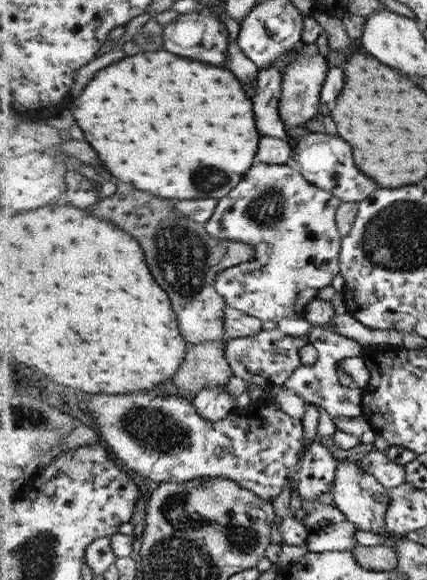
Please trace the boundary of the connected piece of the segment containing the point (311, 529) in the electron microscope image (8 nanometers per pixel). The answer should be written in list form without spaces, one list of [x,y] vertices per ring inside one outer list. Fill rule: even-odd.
[[[294,485],[295,490],[293,490],[293,495],[291,496],[291,502],[289,506],[289,511],[292,511],[292,516],[294,517],[294,511],[295,510],[305,510],[308,513],[308,516],[304,521],[301,521],[303,525],[306,527],[306,530],[308,531],[308,538],[306,541],[306,547],[309,552],[315,552],[315,553],[323,553],[326,551],[347,551],[349,552],[351,548],[354,548],[358,545],[356,542],[356,531],[357,526],[352,523],[352,521],[349,521],[347,518],[347,515],[344,515],[344,512],[340,510],[340,508],[337,508],[336,505],[333,504],[321,504],[317,499],[315,501],[305,501],[304,499],[301,499],[301,496],[298,494],[298,491],[296,490],[296,486]]]

